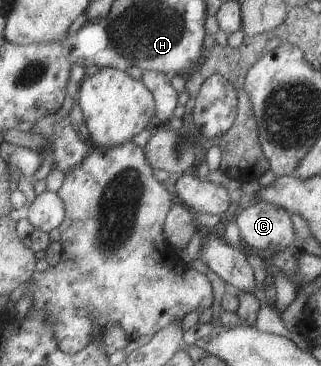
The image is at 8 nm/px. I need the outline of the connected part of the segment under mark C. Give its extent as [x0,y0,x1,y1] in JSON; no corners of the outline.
[233,201,295,254]

